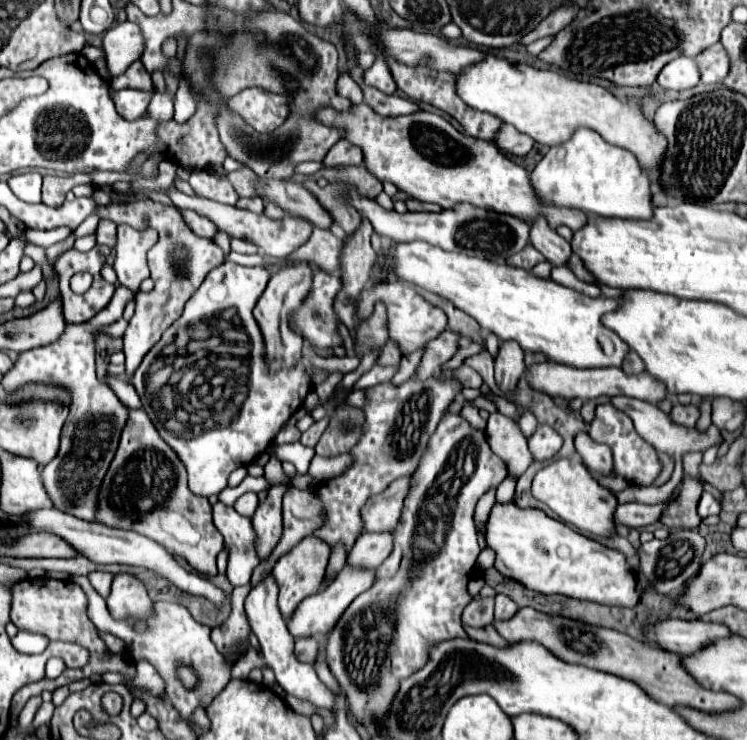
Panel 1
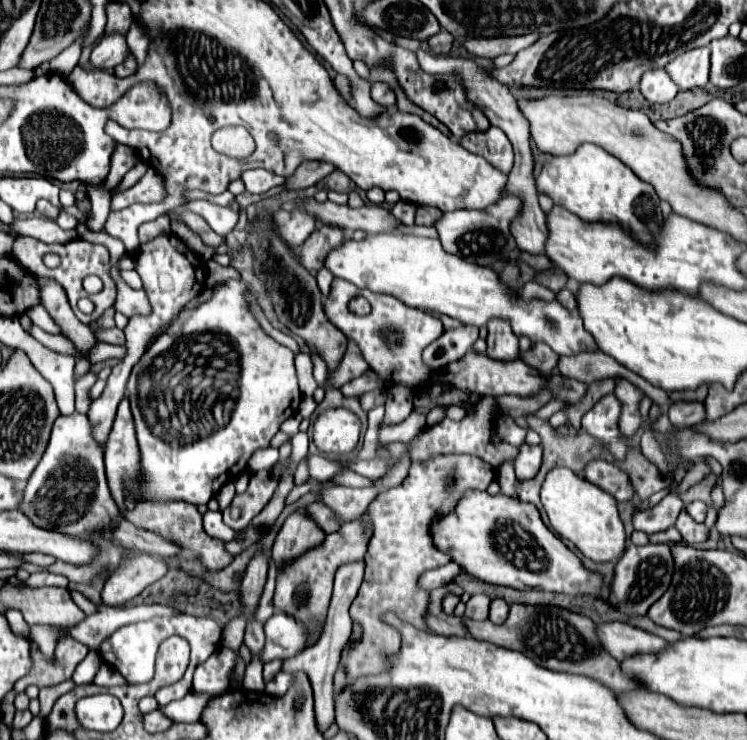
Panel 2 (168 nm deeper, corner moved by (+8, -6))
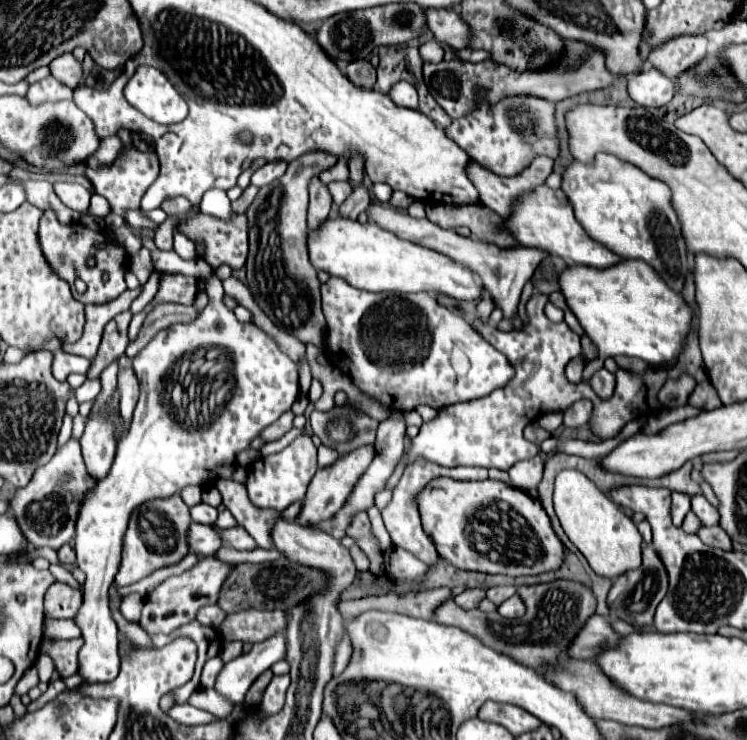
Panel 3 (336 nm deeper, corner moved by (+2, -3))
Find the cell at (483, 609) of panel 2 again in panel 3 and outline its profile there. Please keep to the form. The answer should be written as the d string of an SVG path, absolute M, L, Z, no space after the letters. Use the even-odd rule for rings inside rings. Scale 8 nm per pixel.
M495 586L495 588L487 590L487 600L491 600L495 606L499 606L507 598L511 598L515 592L517 592L515 586Z

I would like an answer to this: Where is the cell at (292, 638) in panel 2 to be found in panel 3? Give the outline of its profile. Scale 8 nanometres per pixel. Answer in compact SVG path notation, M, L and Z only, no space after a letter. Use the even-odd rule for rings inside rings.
M275 632L275 636L253 644L251 652L243 658L227 662L215 682L215 690L235 704L243 704L249 686L255 678L271 668L275 662L283 660L287 652L285 632Z

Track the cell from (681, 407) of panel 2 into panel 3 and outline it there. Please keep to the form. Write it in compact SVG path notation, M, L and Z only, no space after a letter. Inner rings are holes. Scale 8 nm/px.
M705 380L705 382L697 384L695 390L691 392L689 404L695 408L701 408L701 410L715 410L721 406L721 400L719 400L713 384L709 380Z

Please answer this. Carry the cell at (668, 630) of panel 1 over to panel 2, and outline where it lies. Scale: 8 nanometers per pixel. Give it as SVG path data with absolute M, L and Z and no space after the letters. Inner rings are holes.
M621 621L597 625L597 637L603 649L617 661L623 661L625 657L631 657L635 653L661 651L667 645L665 639L641 631L637 627L629 627L627 623Z

